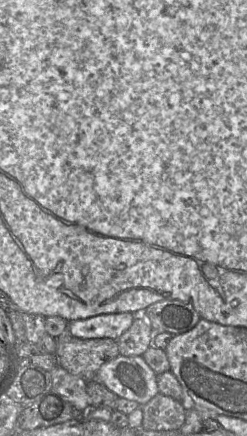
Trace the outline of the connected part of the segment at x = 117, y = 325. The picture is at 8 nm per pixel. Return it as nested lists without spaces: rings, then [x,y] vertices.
[[[131,312],[100,314],[70,321],[67,333],[80,339],[110,338],[117,340],[132,325],[136,315]]]

